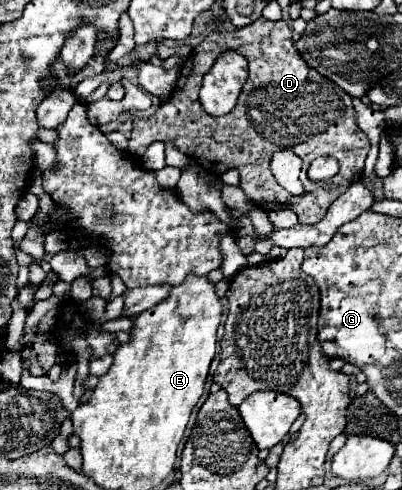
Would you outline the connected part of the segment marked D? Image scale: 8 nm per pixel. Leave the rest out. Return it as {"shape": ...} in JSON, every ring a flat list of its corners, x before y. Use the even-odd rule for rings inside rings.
{"shape":[[259,17,255,23,239,31,213,31,191,51,179,71,179,79,171,97,161,103,153,115,133,119,133,131,127,149,141,157,155,141,173,141,179,151,183,151,189,159,199,161,201,165,211,163,223,165,225,169,237,169,241,173,241,189,249,195,251,201,255,201,255,205,291,205,299,211,299,221,309,225,321,221,329,205,339,195,343,195,351,183,361,179,365,157,369,153,369,139,357,127,351,95,303,63,303,57,295,49,287,21,273,23,265,17],[225,49,233,49,247,59,249,77,243,85,235,109,229,115,211,117,199,105,199,89,203,75,213,67,215,59],[193,123,205,125,201,125,199,131,193,131],[281,149,289,149,299,155,305,171,309,169,309,163,321,155,335,157,341,163,341,171,331,181,305,185,305,193,295,197,275,181,269,169,271,155]]}

